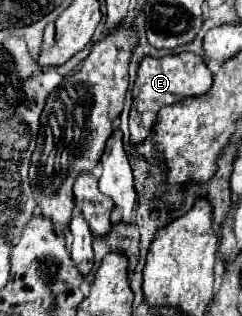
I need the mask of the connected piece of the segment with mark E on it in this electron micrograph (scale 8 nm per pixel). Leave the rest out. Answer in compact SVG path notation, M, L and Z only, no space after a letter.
M178 53L166 55L160 59L144 57L138 67L138 77L132 91L132 111L130 111L130 141L142 143L148 135L152 135L152 125L156 113L164 105L174 105L186 97L200 97L212 85L212 73L206 65L206 59L194 53Z

